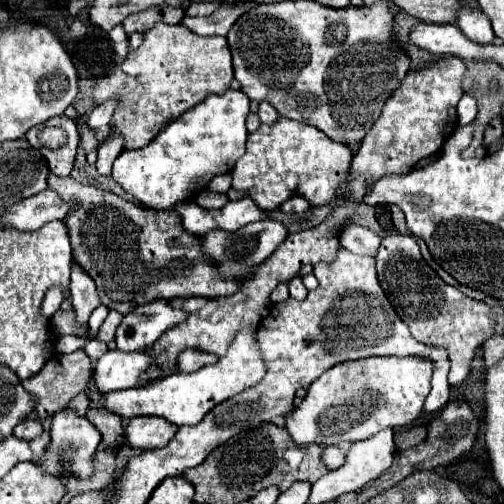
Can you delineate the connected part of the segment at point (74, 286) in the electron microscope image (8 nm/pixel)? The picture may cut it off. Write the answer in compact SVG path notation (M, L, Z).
M71 264L71 302L77 314L77 322L79 324L87 324L89 314L101 304L97 290L95 290L95 282L91 280L91 276L87 272L83 272L83 268L79 268L79 264Z

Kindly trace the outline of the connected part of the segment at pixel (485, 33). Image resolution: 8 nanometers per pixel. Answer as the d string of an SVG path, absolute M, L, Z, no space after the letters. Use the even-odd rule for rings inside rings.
M463 8L459 12L459 18L457 18L457 26L461 28L461 32L475 44L493 44L493 28L491 28L491 22L489 18L485 16L483 10L469 10L469 8Z

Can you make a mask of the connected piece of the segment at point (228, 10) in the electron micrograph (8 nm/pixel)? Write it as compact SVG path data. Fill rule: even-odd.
M219 4L219 10L207 18L189 18L185 16L181 24L199 36L227 36L229 28L245 12L245 4Z

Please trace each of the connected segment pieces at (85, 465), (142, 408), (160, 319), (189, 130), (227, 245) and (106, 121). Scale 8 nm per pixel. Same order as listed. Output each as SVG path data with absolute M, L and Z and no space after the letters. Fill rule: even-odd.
M65 408L57 414L53 414L51 424L51 446L45 452L45 458L41 460L41 466L47 468L47 472L55 476L65 476L67 472L77 478L89 478L93 474L93 454L101 442L99 430L85 418L79 418L73 410Z
M243 328L235 336L235 342L231 344L227 356L223 356L217 364L203 366L201 370L191 372L191 374L177 372L163 380L147 384L143 388L107 392L107 394L101 394L101 402L109 412L115 412L117 416L127 418L127 420L131 416L163 416L165 420L171 420L171 424L175 424L175 426L199 424L211 408L215 408L219 402L251 388L251 386L255 386L263 378L263 374L265 374L265 364L263 364L261 352L257 348L255 330L251 332L249 328Z
M155 300L137 306L121 320L115 332L115 344L125 352L145 350L153 346L163 332L183 322L185 316L187 314L183 310L173 310L167 300Z
M229 88L225 94L211 94L207 100L173 120L151 144L139 150L123 150L113 164L113 178L139 202L155 210L169 210L177 202L197 196L211 178L231 172L245 152L249 98Z
M261 220L261 222L253 222L247 224L245 228L237 230L237 232L209 232L201 238L201 246L203 250L219 264L219 272L223 276L237 276L243 278L247 268L259 266L263 260L267 260L271 256L271 252L275 252L275 248L279 248L279 244L283 244L283 240L287 240L287 228L277 222L277 220Z
M107 100L107 102L99 104L99 106L95 106L93 112L87 116L89 128L93 128L93 130L107 130L109 124L111 124L111 116L113 116L115 108L117 108L117 100Z

